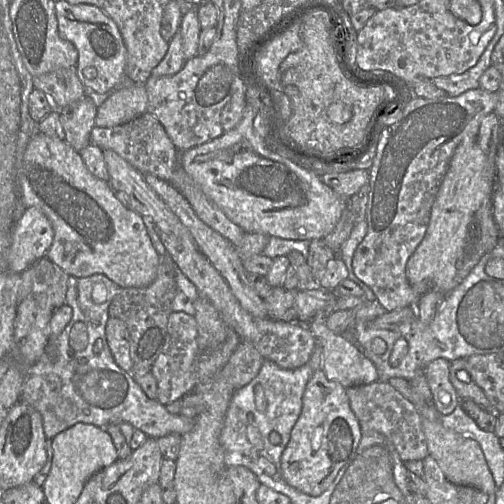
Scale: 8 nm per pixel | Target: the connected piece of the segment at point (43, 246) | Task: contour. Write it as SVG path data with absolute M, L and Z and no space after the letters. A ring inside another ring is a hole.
M27 207L17 225L13 242L7 250L10 271L22 273L46 257L54 239L49 219L35 207Z

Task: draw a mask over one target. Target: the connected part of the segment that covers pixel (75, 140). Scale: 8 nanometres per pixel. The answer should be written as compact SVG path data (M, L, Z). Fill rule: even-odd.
M85 95L77 102L58 110L65 132L65 141L76 151L82 151L91 143L90 135L95 126L97 107L93 100Z

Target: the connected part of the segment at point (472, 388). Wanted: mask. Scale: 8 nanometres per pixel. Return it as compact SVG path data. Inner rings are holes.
M459 358L451 361L449 377L460 399L470 399L485 409L491 409L485 393L471 376L467 359Z

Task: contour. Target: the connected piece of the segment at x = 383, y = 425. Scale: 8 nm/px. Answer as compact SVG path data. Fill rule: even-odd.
M374 381L369 384L346 388L350 408L355 414L362 431L376 432L386 437L397 450L401 460L423 460L428 454L425 435L421 426L421 416L408 399L387 381Z

